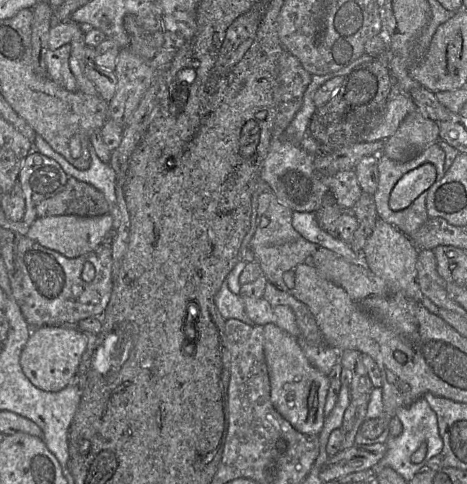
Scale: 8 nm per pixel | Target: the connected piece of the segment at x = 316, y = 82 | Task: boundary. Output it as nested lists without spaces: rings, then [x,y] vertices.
[[[338,70],[326,75],[312,75],[310,84],[308,85],[304,96],[303,104],[300,110],[296,113],[291,124],[284,132],[284,136],[288,140],[300,144],[308,133],[311,118],[316,111],[317,107],[314,103],[314,94],[318,88],[326,81],[343,73],[343,70]]]

